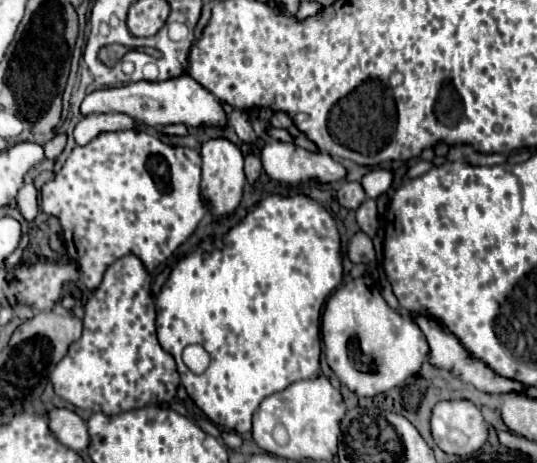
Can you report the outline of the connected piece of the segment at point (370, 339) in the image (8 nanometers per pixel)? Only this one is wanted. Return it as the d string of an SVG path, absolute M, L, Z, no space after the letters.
M353 278L345 282L329 300L323 312L323 344L325 344L325 358L335 372L335 376L341 380L343 386L347 386L357 396L377 396L379 392L387 392L395 386L403 386L409 378L419 376L423 362L429 358L429 344L419 330L419 326L393 312L379 286L371 278Z

